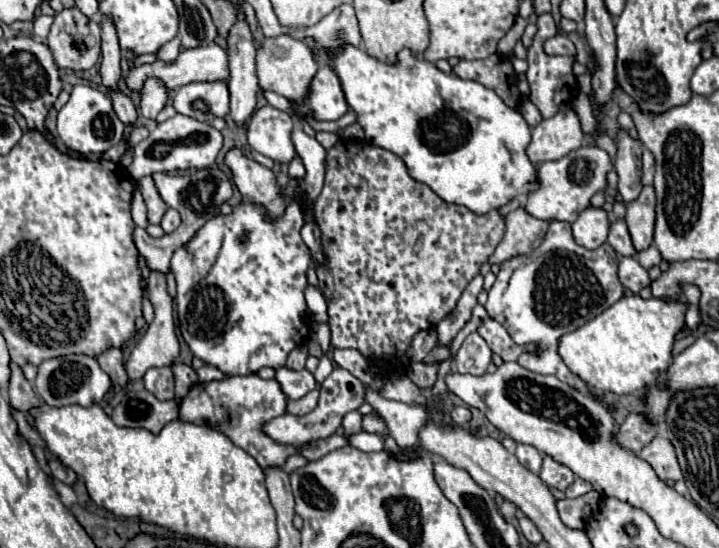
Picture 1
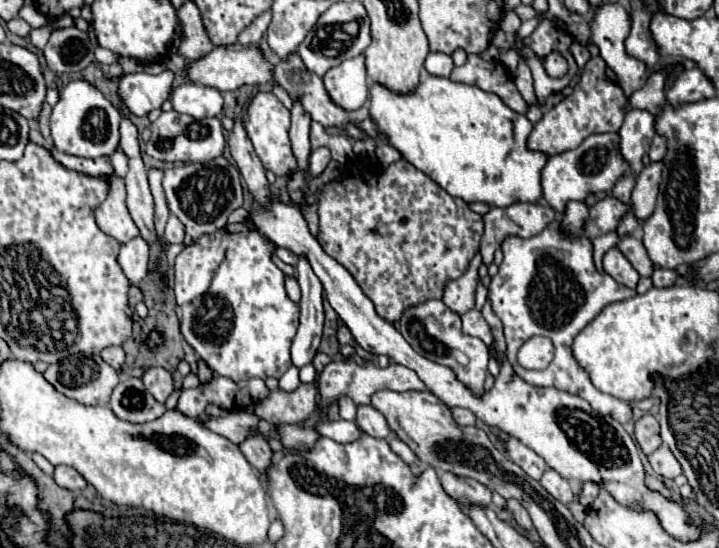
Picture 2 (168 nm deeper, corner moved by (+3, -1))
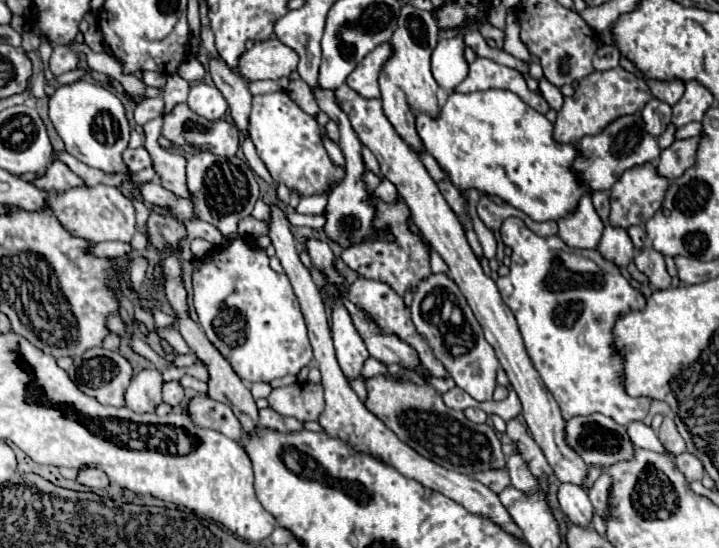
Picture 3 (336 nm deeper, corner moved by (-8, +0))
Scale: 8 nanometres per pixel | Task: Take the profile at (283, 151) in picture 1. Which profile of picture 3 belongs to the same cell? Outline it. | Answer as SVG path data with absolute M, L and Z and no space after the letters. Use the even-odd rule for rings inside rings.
M284 90L254 96L250 138L254 140L256 152L266 164L270 176L278 184L286 184L288 190L296 192L300 198L332 190L344 176L344 168L336 166L324 150L316 118L306 114Z

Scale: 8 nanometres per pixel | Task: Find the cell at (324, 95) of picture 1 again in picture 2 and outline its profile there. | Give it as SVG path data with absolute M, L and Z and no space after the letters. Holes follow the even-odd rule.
M363 55L355 59L347 59L337 67L331 67L325 73L323 83L333 103L337 103L341 109L345 111L361 109L369 95Z

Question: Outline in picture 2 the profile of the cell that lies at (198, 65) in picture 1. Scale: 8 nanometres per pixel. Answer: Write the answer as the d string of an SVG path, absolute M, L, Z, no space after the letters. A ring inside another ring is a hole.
M239 43L225 45L225 47L213 47L211 53L203 55L201 59L187 61L185 75L193 83L201 83L205 87L215 87L219 91L235 91L241 85L257 85L257 83L269 83L273 79L273 65L261 55L255 47L243 47Z

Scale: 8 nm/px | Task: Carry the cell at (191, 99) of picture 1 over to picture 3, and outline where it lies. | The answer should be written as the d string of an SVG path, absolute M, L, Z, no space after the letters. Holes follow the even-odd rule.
M198 82L190 88L186 104L192 112L196 112L198 116L208 118L208 120L220 120L228 110L228 102L220 94L220 90L216 86L208 86L204 82Z

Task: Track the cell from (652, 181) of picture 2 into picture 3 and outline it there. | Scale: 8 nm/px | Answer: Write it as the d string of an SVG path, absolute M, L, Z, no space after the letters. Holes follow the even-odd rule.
M700 134L694 138L686 138L686 140L674 140L672 146L668 146L666 150L662 150L660 154L660 162L658 162L658 172L666 178L678 178L686 168L690 168L696 160L696 150L700 144Z

